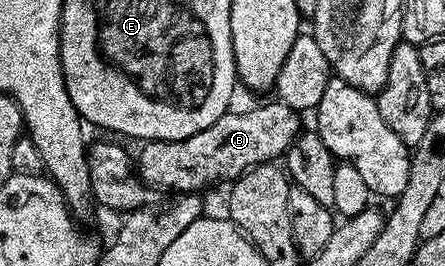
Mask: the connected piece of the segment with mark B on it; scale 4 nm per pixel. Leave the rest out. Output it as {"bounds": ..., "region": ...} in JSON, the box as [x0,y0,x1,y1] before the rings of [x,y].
{"bounds":[136,101,303,193],"region":[[[277,101],[266,103],[263,107],[254,107],[251,111],[237,111],[231,109],[225,115],[221,115],[208,129],[200,129],[200,133],[192,133],[192,137],[184,137],[176,141],[164,141],[155,139],[141,144],[142,152],[136,155],[136,175],[141,182],[151,189],[163,187],[173,193],[202,193],[205,187],[218,183],[221,179],[233,181],[246,171],[251,171],[259,163],[274,163],[281,160],[292,141],[303,130],[299,112],[293,111],[288,105]]]}

